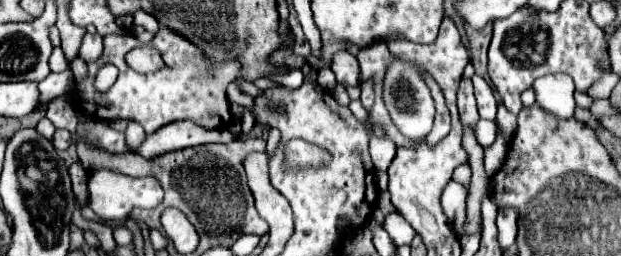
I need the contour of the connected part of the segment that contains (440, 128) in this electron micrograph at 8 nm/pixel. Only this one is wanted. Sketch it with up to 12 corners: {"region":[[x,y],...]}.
{"region":[[428,79],[436,101],[436,121],[426,143],[434,145],[450,131],[450,113],[444,105],[442,91]]}

